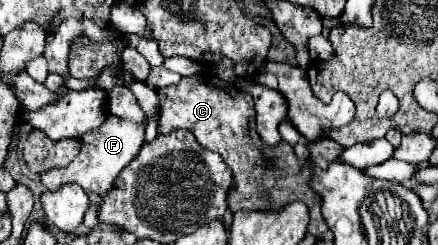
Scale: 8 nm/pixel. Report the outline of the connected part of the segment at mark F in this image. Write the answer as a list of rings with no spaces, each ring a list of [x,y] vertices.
[[[107,117],[99,129],[93,129],[81,137],[83,147],[81,147],[77,159],[73,159],[63,169],[55,169],[55,167],[49,169],[47,173],[41,175],[41,181],[49,191],[55,191],[67,183],[77,183],[85,191],[95,191],[95,193],[103,195],[103,191],[111,189],[111,183],[119,175],[119,171],[123,167],[127,167],[131,163],[131,159],[137,155],[143,141],[145,141],[145,127],[141,123],[133,123],[133,121],[121,119],[121,117]]]

